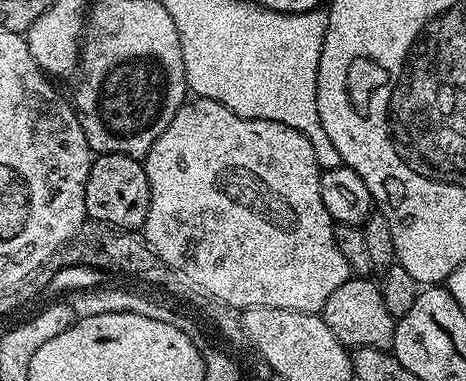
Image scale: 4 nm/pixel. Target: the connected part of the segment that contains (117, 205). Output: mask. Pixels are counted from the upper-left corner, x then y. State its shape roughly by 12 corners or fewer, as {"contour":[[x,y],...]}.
{"contour":[[96,154],[87,219],[139,229],[151,208],[146,166]]}

